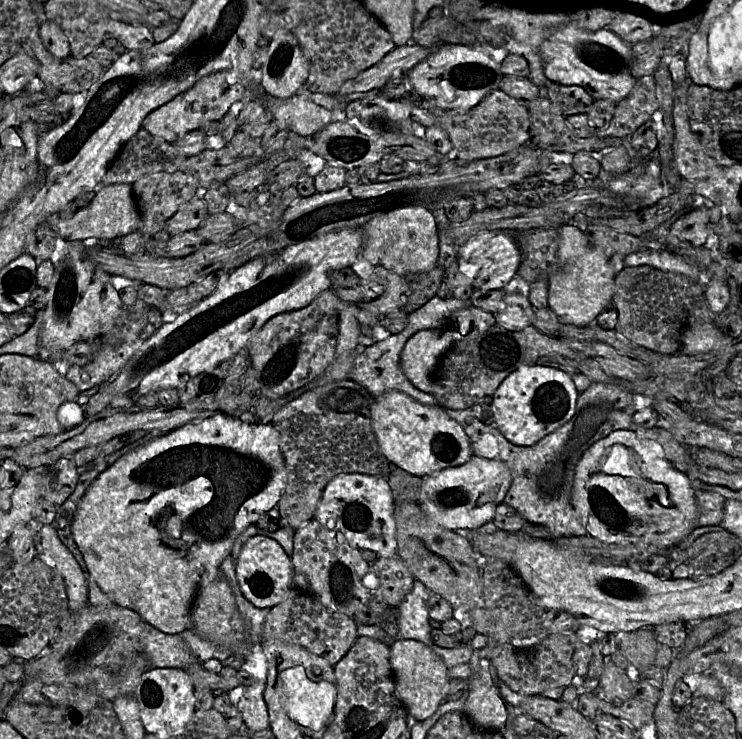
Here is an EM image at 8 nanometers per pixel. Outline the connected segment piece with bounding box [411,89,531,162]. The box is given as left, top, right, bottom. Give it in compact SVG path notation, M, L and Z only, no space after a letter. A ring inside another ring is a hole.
M499 89L490 92L469 110L443 110L416 105L411 116L424 128L438 125L446 130L453 144L454 156L465 162L500 156L526 144L530 138L531 119L528 107Z

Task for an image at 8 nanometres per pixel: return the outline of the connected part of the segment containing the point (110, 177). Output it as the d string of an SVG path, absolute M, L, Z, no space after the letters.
M140 129L120 149L101 179L102 186L116 183L133 184L138 178L154 172L185 172L183 155L173 143L151 135L147 130Z

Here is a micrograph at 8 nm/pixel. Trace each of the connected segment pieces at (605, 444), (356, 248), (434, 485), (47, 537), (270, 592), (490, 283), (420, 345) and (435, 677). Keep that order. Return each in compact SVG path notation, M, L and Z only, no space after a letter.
M634 429L618 430L609 434L606 438L594 443L583 454L578 462L573 486L571 490L571 504L579 515L583 525L586 527L588 534L586 536L596 537L609 544L647 544L657 546L658 548L671 548L683 541L697 526L698 508L695 498L696 490L694 489L688 476L677 470L664 455L663 448L654 440L644 438L636 433Z
M347 228L326 233L286 247L274 255L258 256L230 271L214 293L194 304L187 311L173 316L149 339L145 340L114 380L112 408L135 406L136 398L161 389L178 389L190 379L218 367L247 346L251 338L272 317L306 307L324 290L331 288L329 273L335 269L354 266L360 259L363 245L362 229Z
M473 455L465 464L422 477L418 504L423 512L446 529L476 529L493 522L496 508L503 503L512 476L508 466L499 460Z
M53 524L35 531L37 557L55 569L66 586L69 610L74 613L88 605L87 579L71 552L61 542Z
M264 535L250 537L236 561L236 577L244 597L255 607L273 608L282 602L291 589L295 569L291 558L274 539Z
M493 230L472 236L457 250L459 270L472 283L474 289L507 290L514 284L514 278L522 260L522 251L514 232Z
M442 322L441 329L421 330L406 342L400 364L407 379L419 390L433 393L433 374L441 357L453 345L450 327Z
M413 639L396 640L390 649L390 663L396 691L412 721L429 718L448 692L449 668L431 648Z

